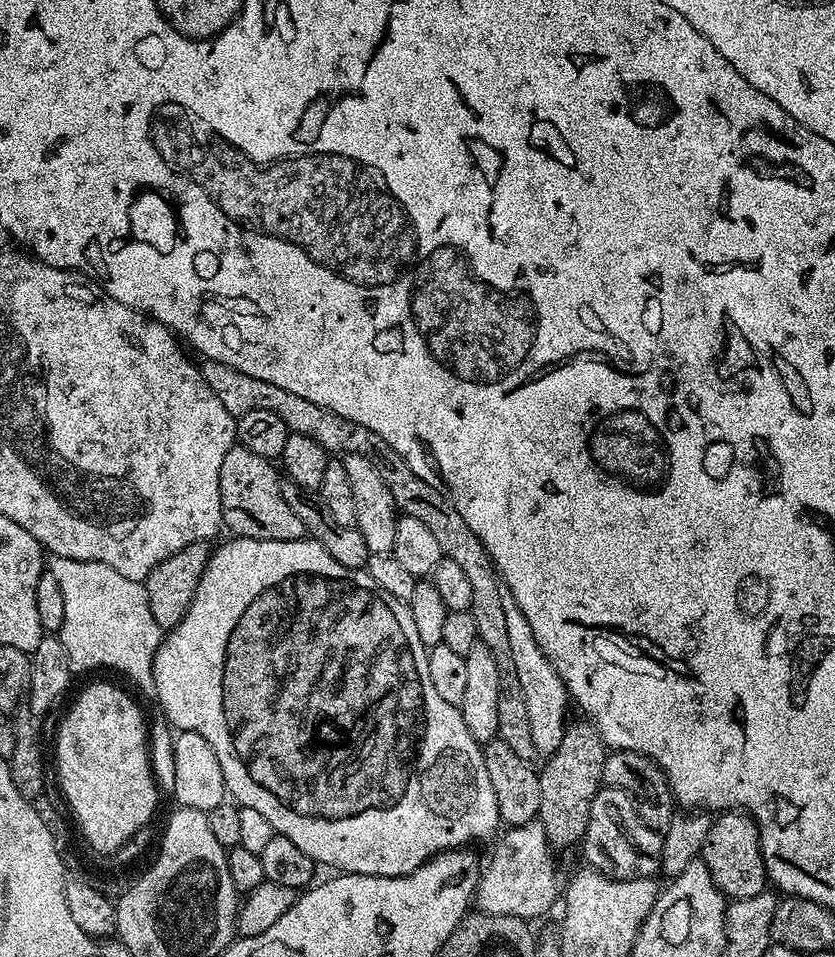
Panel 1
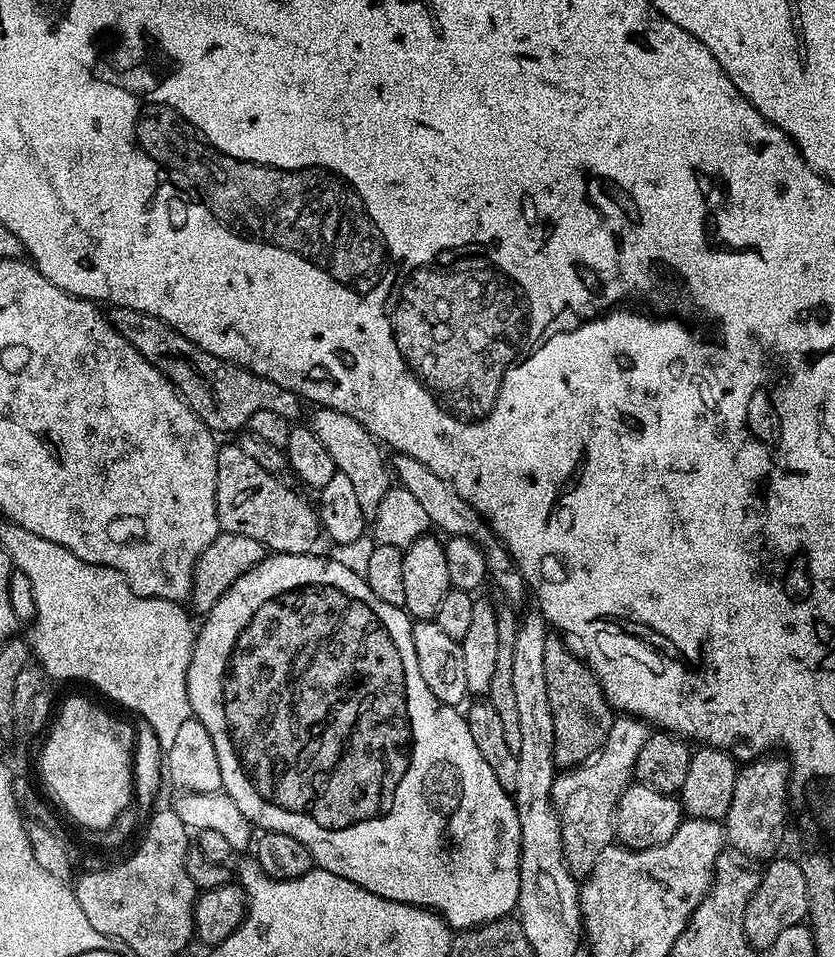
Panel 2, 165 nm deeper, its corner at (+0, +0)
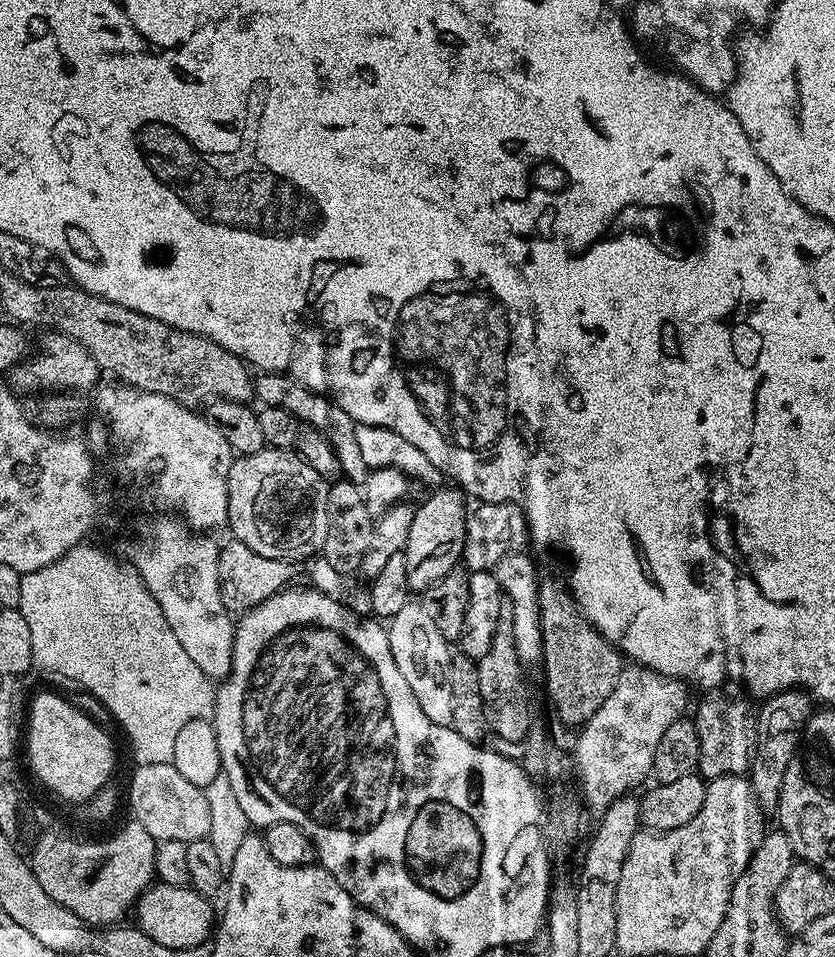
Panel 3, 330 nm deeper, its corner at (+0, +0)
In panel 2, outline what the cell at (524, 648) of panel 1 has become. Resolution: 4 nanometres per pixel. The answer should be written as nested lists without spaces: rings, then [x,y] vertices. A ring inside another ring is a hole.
[[[399,454],[393,455],[393,457],[393,460],[392,457],[390,460],[390,472],[395,483],[399,487],[410,490],[410,495],[423,507],[429,525],[433,529],[441,528],[445,537],[461,536],[462,538],[468,538],[470,542],[474,542],[484,549],[486,570],[488,571],[487,579],[489,581],[493,580],[500,587],[500,592],[509,600],[505,600],[509,605],[516,606],[516,603],[523,596],[526,596],[524,579],[520,569],[512,561],[512,555],[508,553],[503,544],[498,542],[496,533],[488,527],[488,523],[482,518],[482,514],[478,514],[478,510],[474,510],[474,506],[470,506],[447,482],[438,478],[438,474],[434,474],[428,466],[418,462],[416,458]]]

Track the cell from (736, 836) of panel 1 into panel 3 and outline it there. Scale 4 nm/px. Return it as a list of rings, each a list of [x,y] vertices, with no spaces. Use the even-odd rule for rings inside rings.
[[[803,690],[775,692],[767,697],[764,704],[756,712],[756,754],[752,758],[750,779],[752,793],[760,801],[761,809],[775,809],[780,803],[782,778],[786,774],[786,766],[790,766],[790,758],[794,758],[796,749],[800,747],[800,737],[804,724],[814,711],[814,701]]]

